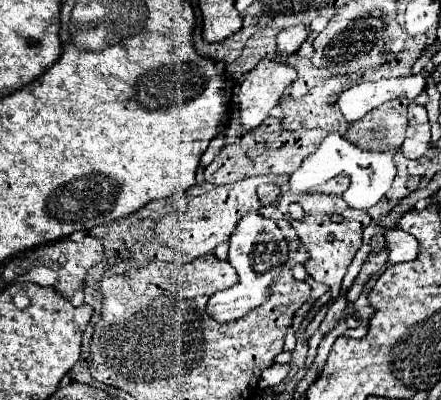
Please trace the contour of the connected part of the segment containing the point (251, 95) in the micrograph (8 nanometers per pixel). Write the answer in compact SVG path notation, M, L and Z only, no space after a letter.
M261 59L239 87L241 125L247 131L259 127L295 77L297 71L283 59Z

